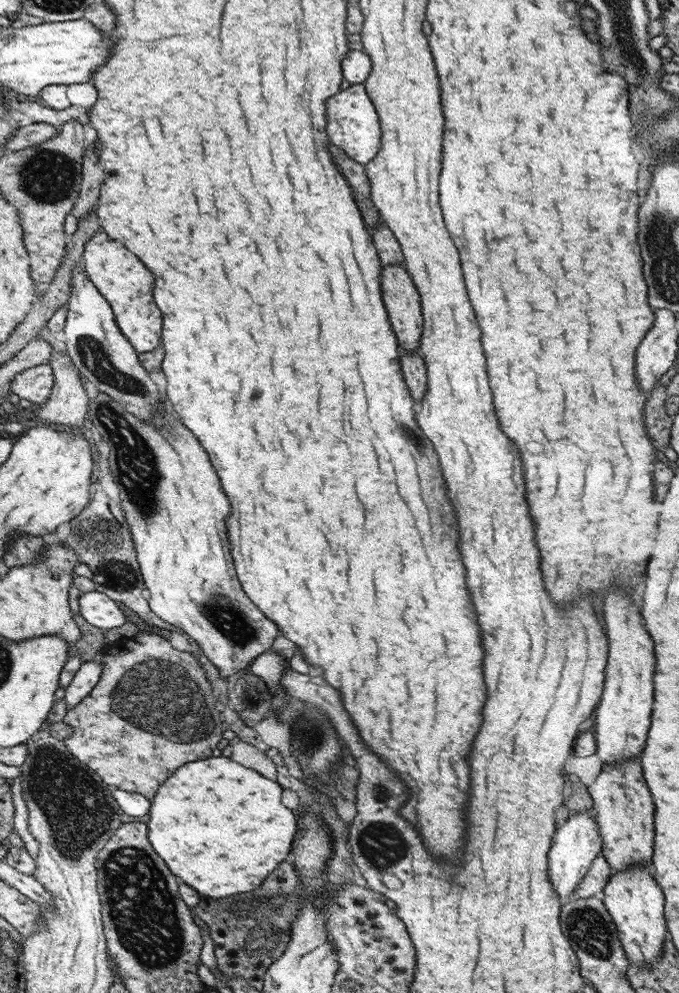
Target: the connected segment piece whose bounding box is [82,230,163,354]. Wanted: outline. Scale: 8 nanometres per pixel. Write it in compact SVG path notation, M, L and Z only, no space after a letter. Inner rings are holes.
M98 230L86 243L82 260L86 276L112 306L120 332L140 354L157 349L162 344L163 316L152 294L154 280L150 270L123 245L122 242L112 240L108 238L108 234Z

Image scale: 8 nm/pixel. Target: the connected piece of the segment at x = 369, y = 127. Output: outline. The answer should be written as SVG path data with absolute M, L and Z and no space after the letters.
M364 83L353 84L331 96L327 101L326 115L328 115L326 133L331 144L342 148L353 161L365 165L380 152L382 142L380 121Z

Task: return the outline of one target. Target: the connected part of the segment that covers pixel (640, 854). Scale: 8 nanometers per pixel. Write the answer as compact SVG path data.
M640 757L620 763L606 763L596 780L587 786L593 800L593 811L602 837L602 853L613 873L634 865L649 865L654 852L654 804L642 774Z

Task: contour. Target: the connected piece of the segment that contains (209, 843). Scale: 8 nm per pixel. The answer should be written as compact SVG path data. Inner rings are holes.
M223 755L180 766L156 793L147 817L148 840L174 876L210 898L256 890L292 852L298 818L280 802L282 788Z

